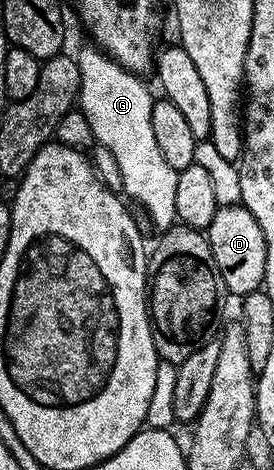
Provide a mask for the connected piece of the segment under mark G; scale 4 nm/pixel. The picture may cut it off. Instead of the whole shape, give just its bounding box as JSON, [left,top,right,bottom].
[74,46,180,230]

